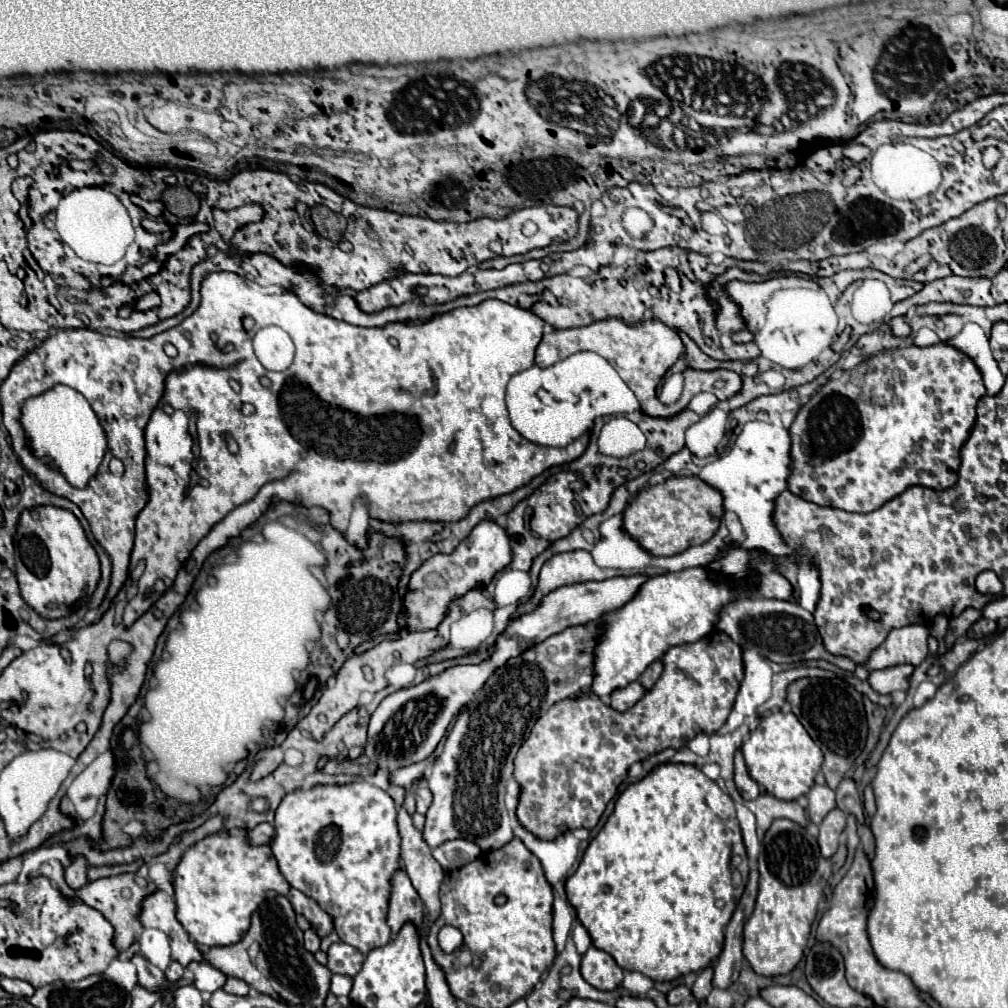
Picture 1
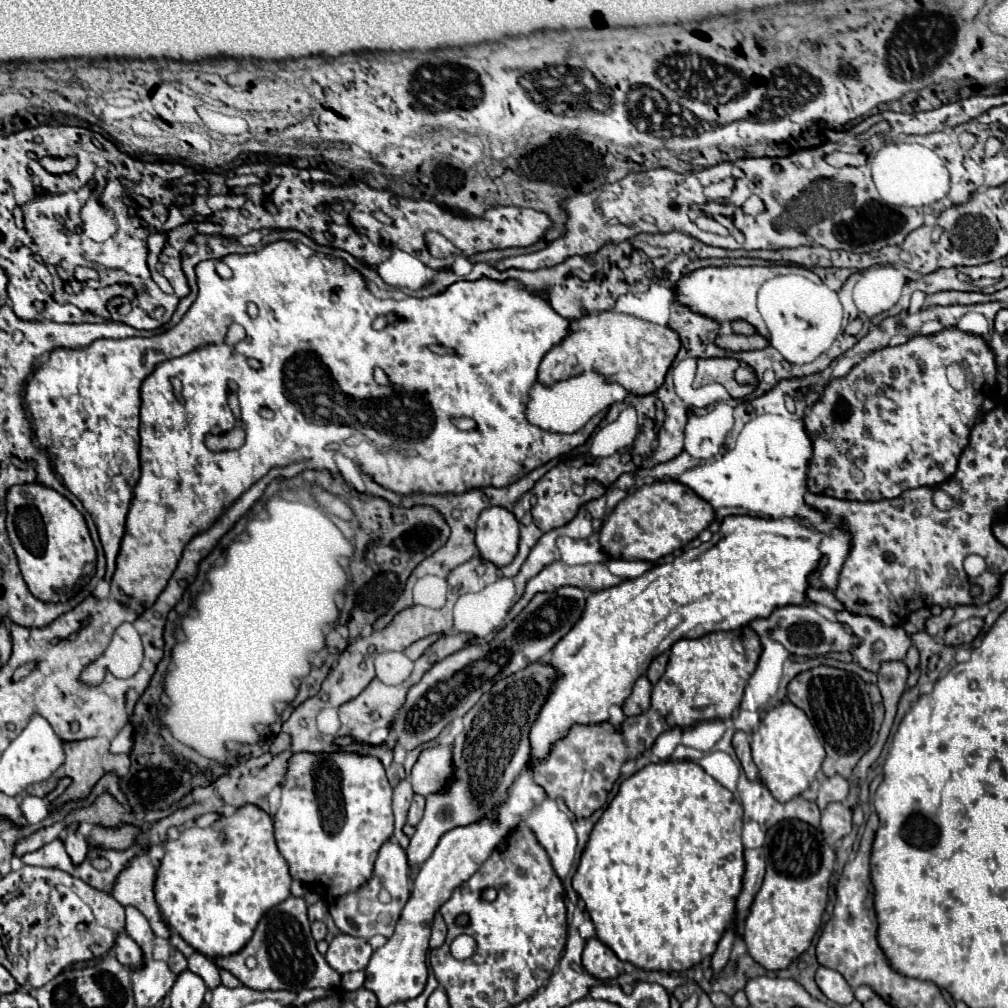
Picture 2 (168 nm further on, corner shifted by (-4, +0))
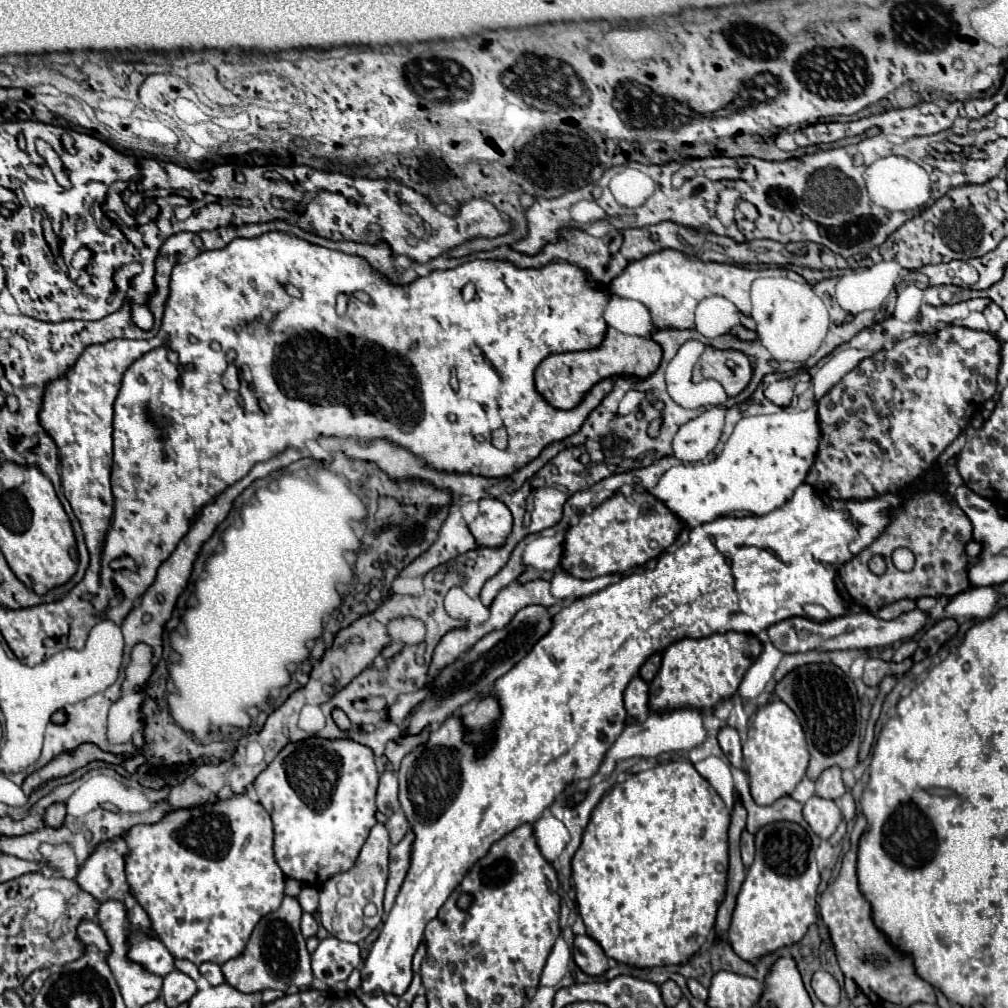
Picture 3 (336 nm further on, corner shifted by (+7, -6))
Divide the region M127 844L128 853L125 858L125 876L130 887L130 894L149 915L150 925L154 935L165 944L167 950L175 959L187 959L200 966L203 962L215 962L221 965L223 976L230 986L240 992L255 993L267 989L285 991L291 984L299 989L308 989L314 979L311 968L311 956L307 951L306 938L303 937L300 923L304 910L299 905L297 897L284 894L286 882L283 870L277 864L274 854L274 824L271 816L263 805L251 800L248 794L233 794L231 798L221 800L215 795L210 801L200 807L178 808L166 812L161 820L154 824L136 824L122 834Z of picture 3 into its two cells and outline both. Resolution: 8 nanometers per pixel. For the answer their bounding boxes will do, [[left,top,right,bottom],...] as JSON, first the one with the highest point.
[[122,793,286,967],[221,895,314,993]]

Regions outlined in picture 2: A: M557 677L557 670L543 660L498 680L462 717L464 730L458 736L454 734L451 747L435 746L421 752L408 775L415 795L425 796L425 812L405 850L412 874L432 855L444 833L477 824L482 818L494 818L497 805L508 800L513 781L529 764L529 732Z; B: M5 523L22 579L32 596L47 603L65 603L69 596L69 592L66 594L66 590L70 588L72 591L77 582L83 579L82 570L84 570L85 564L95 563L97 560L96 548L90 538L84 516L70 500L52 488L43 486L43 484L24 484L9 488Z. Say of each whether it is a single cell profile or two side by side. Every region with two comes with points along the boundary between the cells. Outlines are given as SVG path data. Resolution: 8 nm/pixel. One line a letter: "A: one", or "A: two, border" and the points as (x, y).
A: two, border (451, 747), (452, 771), (450, 777), (441, 790), (425, 796)
B: one

